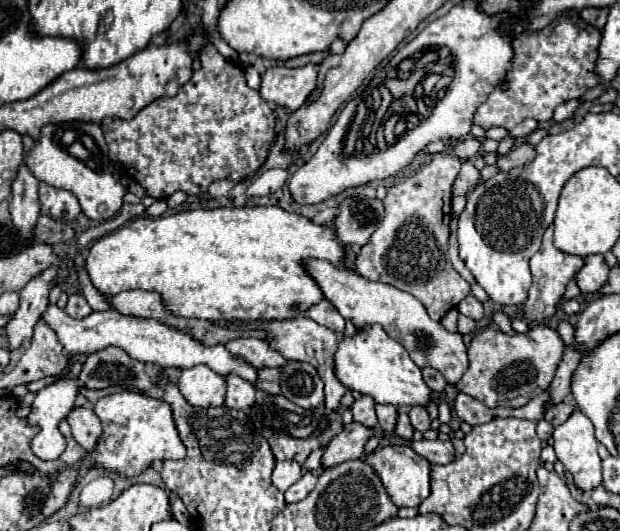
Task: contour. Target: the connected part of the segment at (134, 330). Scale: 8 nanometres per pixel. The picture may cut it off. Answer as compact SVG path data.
M48 306L44 312L44 320L50 324L50 328L54 328L54 332L58 334L58 340L62 342L62 346L70 352L70 354L90 354L90 352L98 352L106 346L118 346L122 348L130 358L138 360L138 362L152 362L158 364L162 368L192 368L198 364L208 366L210 370L214 370L220 376L230 376L236 374L244 380L248 380L250 384L256 386L258 382L258 370L248 364L246 360L234 356L232 352L226 350L224 344L214 344L214 346L206 346L200 340L192 338L192 334L182 332L178 328L172 328L156 318L136 318L136 316L126 316L120 314L114 308L108 308L104 312L92 312L82 320L70 318L64 314L64 310L60 310L58 306Z

